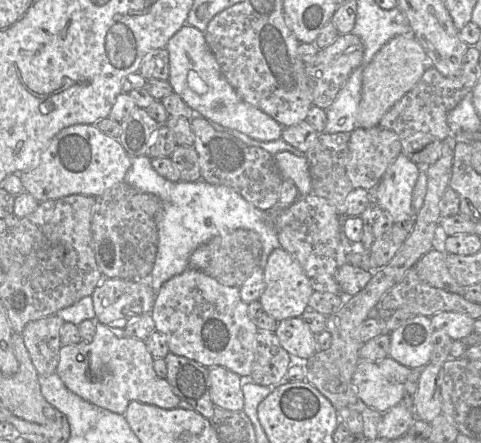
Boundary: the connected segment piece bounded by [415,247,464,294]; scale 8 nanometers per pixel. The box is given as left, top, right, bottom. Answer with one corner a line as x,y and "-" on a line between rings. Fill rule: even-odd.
434,247
424,254
415,265
418,276
429,285
445,291
463,294
462,287
451,275
446,252
441,247

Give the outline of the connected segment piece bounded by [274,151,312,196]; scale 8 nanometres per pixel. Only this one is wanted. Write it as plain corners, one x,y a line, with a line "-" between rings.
280,151
274,155
283,179
292,180
299,196
312,192
311,177
306,156
297,156
289,151

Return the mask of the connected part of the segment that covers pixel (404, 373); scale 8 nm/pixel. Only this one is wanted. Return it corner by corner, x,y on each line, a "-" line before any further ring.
391,357
380,361
360,360
353,375
353,385
360,407
385,413
400,404
404,397
405,383
413,370

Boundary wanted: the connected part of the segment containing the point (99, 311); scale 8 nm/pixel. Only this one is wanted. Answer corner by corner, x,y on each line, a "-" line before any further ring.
103,278
91,296
97,321
125,327
135,317
151,313
156,293
147,281

